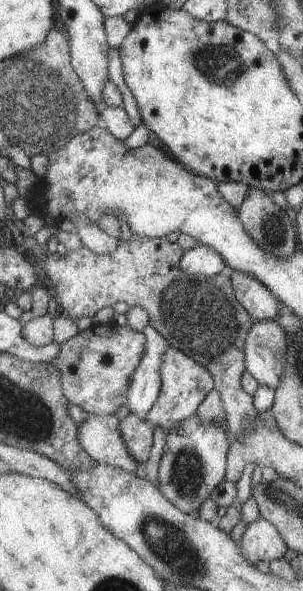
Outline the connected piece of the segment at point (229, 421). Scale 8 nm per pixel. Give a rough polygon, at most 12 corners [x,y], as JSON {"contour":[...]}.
{"contour":[[175,240],[43,251],[58,311],[119,301],[211,374],[230,439],[258,411],[241,389],[254,321],[228,270],[181,273]]}

